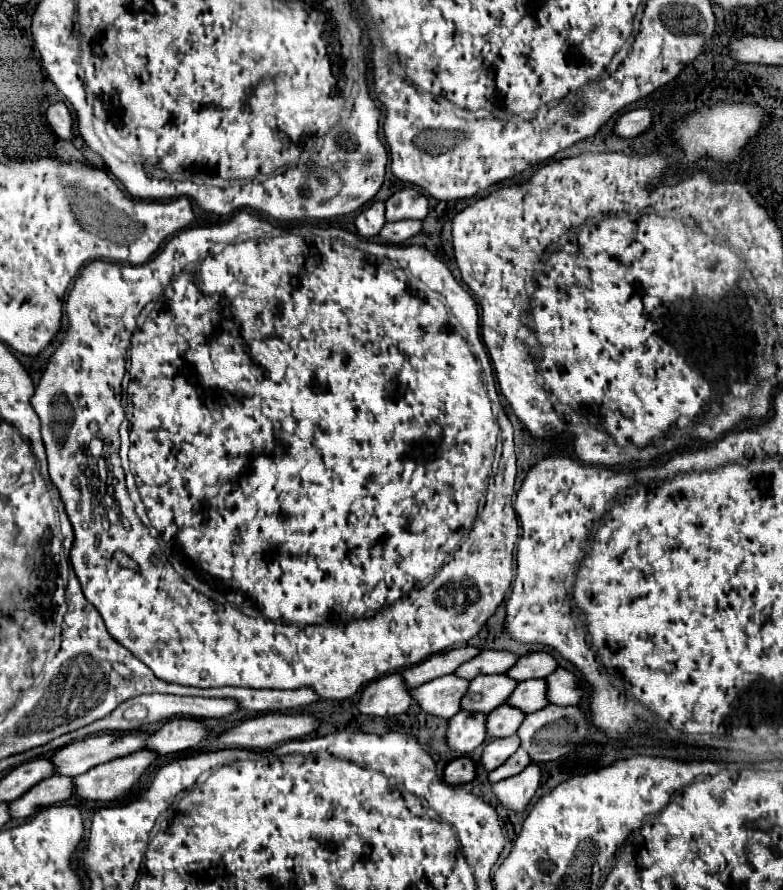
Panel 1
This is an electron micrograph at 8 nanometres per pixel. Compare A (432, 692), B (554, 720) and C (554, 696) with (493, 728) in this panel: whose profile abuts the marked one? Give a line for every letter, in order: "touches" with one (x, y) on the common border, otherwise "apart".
A: apart
B: touches (520, 724)
C: apart

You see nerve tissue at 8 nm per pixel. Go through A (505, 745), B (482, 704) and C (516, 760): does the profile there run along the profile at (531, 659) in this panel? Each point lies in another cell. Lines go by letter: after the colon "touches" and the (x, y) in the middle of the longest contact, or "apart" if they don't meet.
A: apart
B: touches (512, 677)
C: apart

